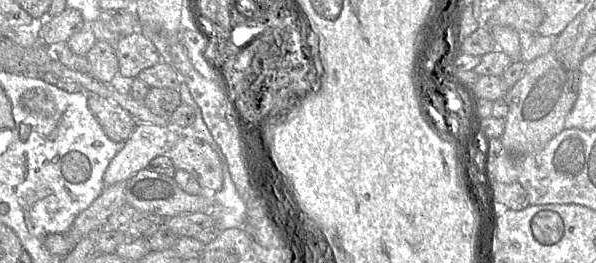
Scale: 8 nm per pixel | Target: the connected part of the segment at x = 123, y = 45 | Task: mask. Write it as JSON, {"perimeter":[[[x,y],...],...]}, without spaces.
{"perimeter":[[[140,30],[121,35],[116,53],[119,61],[118,72],[123,77],[135,78],[142,70],[162,61],[154,43]]]}

